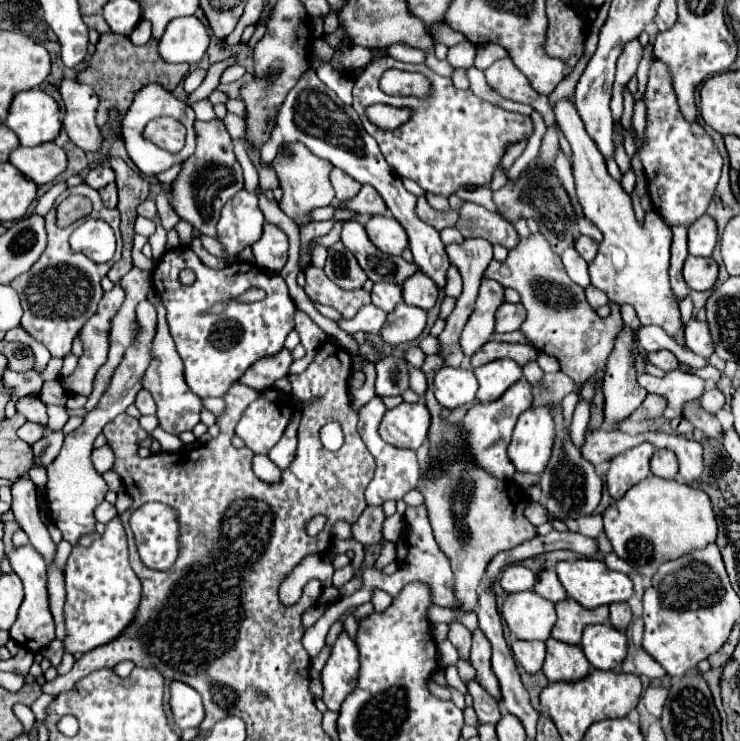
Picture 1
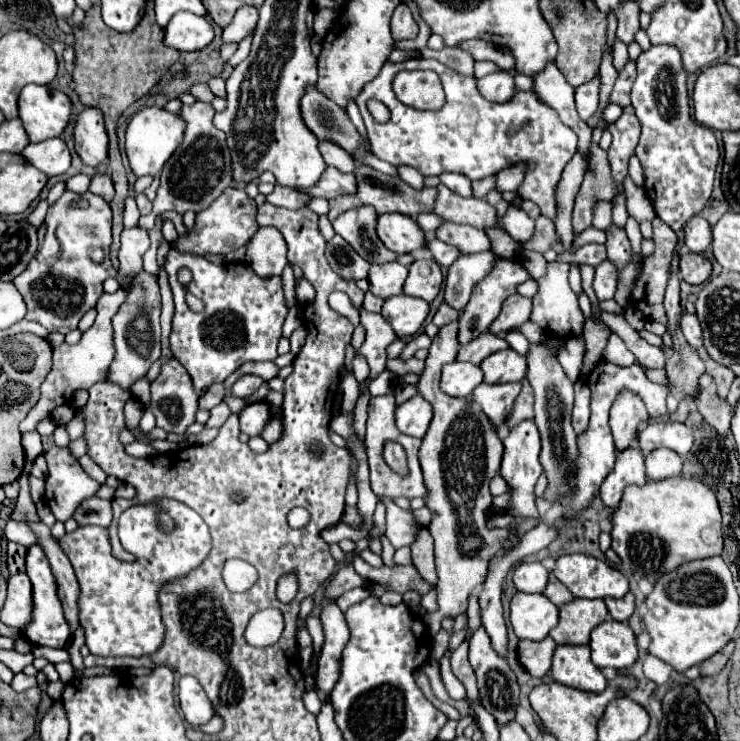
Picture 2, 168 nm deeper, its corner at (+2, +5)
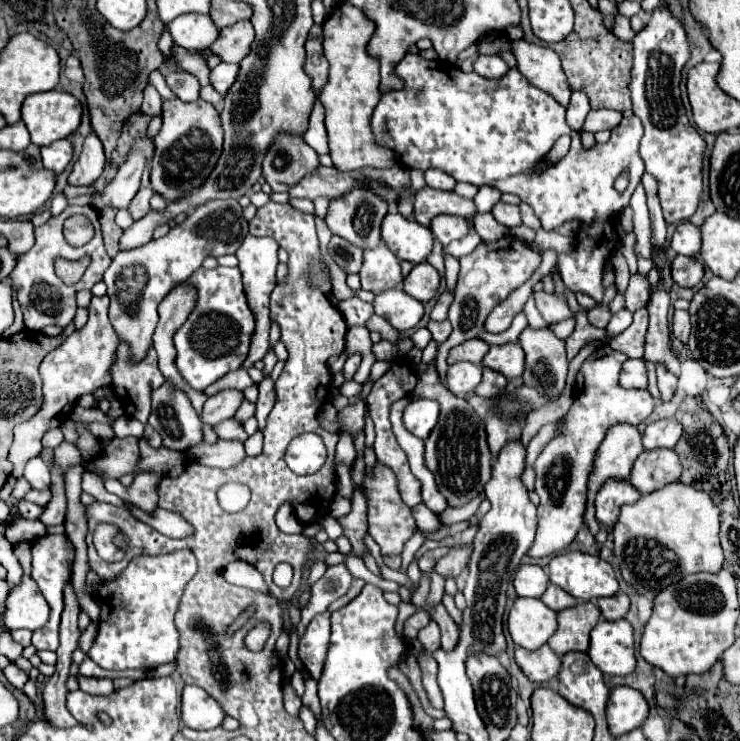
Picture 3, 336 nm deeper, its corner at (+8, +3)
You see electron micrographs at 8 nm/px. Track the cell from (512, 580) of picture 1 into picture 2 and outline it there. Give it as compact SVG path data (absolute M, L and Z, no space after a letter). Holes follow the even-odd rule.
M523 562L513 572L513 584L521 592L543 592L549 572L539 562Z

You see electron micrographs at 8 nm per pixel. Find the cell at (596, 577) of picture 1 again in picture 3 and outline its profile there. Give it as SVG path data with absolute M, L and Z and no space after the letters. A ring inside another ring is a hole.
M585 552L559 554L549 562L549 578L567 594L587 602L613 596L619 590L615 572L609 562Z

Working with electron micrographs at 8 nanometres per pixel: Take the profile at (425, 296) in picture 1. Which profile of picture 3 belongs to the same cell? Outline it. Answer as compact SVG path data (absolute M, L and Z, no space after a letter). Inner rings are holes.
M423 262L413 266L409 276L403 280L403 290L409 296L417 298L419 302L429 302L437 294L439 282L441 282L439 272L429 262Z

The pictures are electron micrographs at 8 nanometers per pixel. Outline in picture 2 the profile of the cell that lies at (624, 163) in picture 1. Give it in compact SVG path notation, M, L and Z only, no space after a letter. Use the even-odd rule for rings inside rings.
M631 176L625 178L625 194L627 194L627 212L631 216L635 216L637 222L641 222L641 220L653 220L653 216L655 216L653 204L649 202L645 190L635 186L635 182L631 180Z

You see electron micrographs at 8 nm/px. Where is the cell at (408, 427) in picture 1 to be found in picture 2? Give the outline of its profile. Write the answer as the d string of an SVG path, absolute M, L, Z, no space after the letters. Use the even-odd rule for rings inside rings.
M421 394L409 398L407 402L403 402L401 406L397 406L397 416L395 416L395 424L397 428L413 438L423 438L429 422L433 418L433 410L429 406L427 400L423 400Z

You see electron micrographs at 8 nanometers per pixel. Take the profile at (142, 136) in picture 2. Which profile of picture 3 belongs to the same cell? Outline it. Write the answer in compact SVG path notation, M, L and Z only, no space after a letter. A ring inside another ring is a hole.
M143 138L139 140L131 150L129 150L129 158L123 166L119 166L117 176L93 198L91 206L101 212L107 206L113 206L117 210L127 208L129 202L133 200L133 196L139 190L141 184L141 174L145 168L145 160L151 160L153 156L153 140Z

